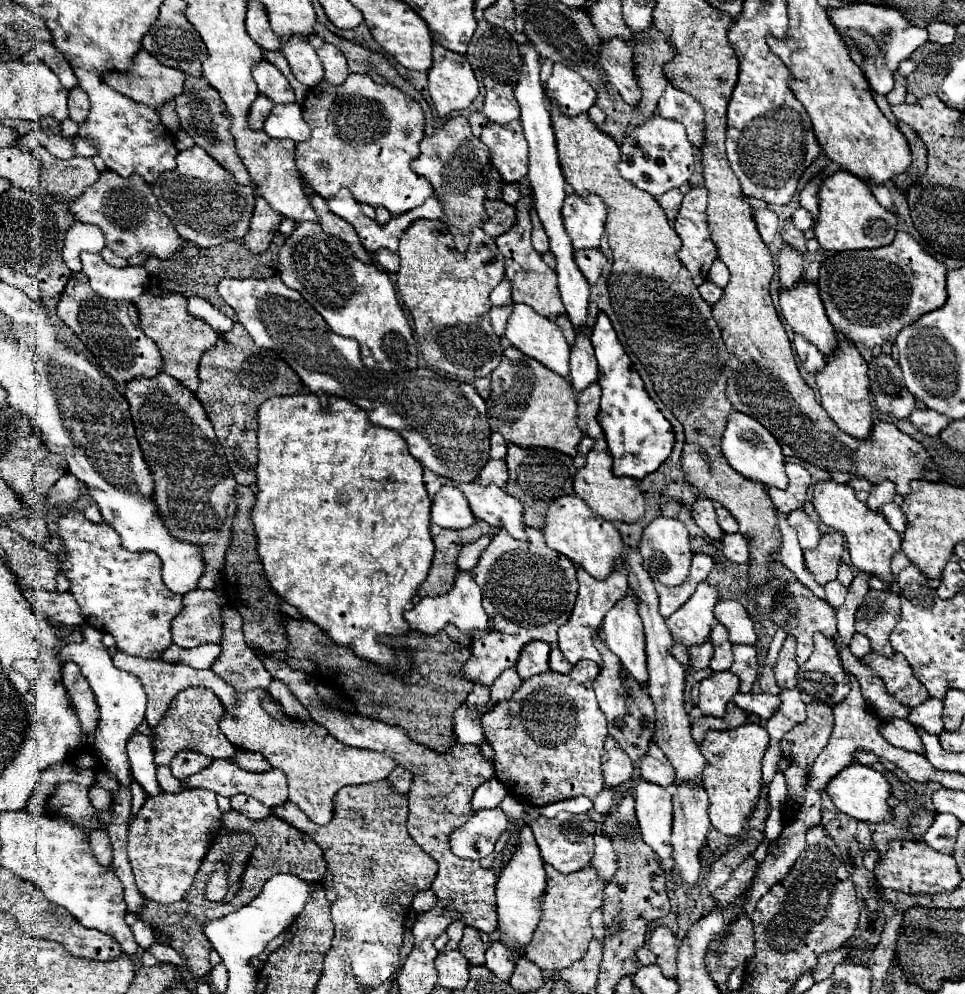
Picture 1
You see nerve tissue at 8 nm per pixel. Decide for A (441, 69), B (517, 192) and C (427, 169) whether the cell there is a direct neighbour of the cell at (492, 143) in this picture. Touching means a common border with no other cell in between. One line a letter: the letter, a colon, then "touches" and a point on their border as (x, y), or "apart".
A: apart
B: touches (515, 181)
C: touches (487, 150)

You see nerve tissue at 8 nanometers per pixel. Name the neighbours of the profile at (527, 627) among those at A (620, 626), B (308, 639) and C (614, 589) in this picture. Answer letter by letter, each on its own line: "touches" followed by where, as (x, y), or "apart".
A: apart
B: touches (463, 664)
C: touches (572, 609)

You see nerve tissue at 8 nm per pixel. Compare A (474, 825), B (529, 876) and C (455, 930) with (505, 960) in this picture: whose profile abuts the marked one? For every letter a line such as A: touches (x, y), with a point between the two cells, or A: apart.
A: apart
B: touches (509, 947)
C: apart

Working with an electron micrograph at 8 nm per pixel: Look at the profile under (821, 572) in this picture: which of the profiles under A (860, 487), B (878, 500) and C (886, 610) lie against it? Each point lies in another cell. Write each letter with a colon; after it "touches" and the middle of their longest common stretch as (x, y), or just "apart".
A: apart
B: apart
C: apart

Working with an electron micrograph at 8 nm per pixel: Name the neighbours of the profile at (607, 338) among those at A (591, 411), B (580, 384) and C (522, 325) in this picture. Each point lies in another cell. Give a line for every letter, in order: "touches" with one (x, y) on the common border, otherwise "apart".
A: touches (598, 411)
B: touches (594, 354)
C: apart

